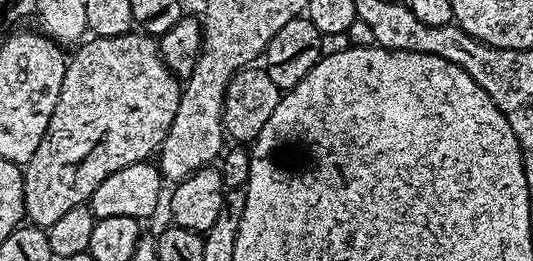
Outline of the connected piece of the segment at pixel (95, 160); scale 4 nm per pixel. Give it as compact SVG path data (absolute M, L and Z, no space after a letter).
M130 33L90 40L90 43L82 42L66 62L63 89L59 89L55 113L51 113L51 121L47 121L47 133L43 133L39 149L35 149L31 161L23 167L25 219L34 227L52 227L69 209L88 204L95 189L99 189L111 173L127 165L146 162L152 156L149 154L152 151L154 154L167 137L179 109L183 87L161 59L156 38L144 33Z

